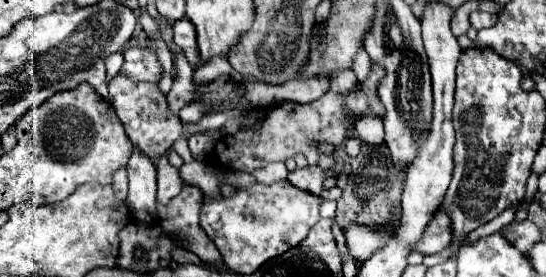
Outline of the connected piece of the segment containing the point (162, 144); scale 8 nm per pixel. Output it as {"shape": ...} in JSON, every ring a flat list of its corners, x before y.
{"shape":[[115,76,109,84,109,94,113,96,113,108,119,114,119,120,123,122,129,140,133,140,133,144,153,162,161,154,165,154,181,136,181,120,167,114,167,98,159,92,157,84,131,82,123,76]]}

